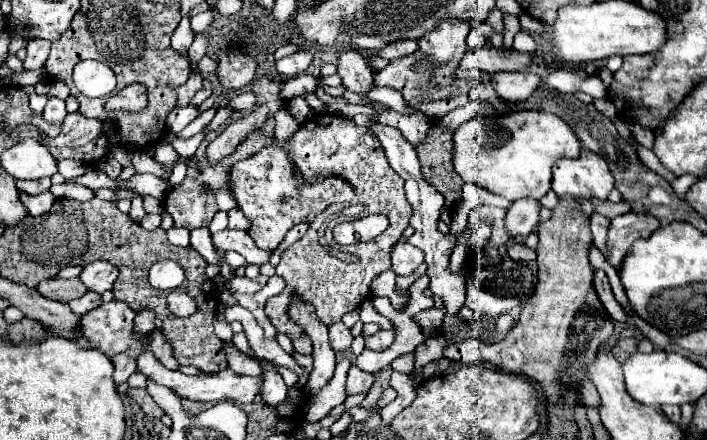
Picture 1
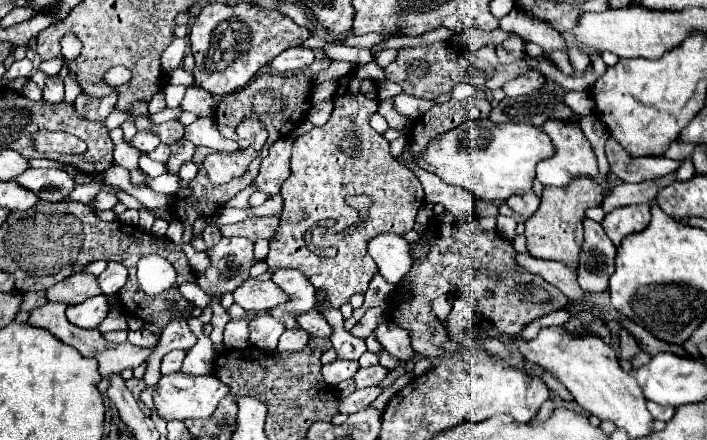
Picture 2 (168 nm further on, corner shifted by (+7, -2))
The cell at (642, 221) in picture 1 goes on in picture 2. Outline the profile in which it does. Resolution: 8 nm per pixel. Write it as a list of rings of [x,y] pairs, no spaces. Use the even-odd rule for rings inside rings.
[[[633,204],[633,206],[615,208],[613,212],[609,212],[605,216],[605,220],[601,222],[601,226],[605,228],[605,232],[611,238],[611,242],[615,246],[619,246],[621,240],[627,234],[645,230],[649,220],[651,220],[651,206],[649,204],[637,204],[637,206]]]

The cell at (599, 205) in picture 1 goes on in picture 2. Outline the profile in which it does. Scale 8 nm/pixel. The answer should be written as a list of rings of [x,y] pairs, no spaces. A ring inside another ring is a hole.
[[[667,174],[667,176],[661,176],[661,178],[655,178],[655,180],[645,180],[645,182],[639,182],[639,184],[619,184],[619,186],[613,186],[611,192],[605,196],[601,208],[605,212],[611,212],[619,206],[629,206],[629,204],[649,204],[657,192],[661,188],[665,188],[667,184],[675,182],[675,174]]]

